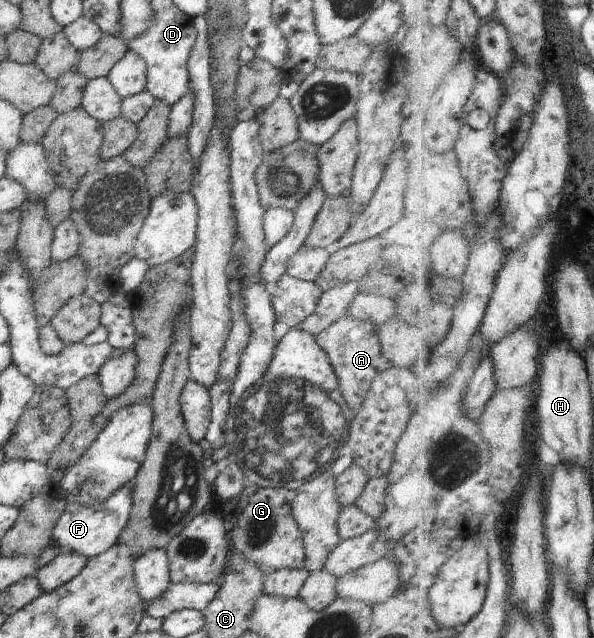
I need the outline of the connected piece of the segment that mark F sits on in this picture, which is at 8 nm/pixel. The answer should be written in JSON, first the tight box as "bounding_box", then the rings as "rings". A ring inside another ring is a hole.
{"bounding_box":[50,482,133,559],"rings":[[[133,482],[126,483],[116,490],[108,500],[95,503],[91,508],[78,505],[68,505],[68,510],[62,513],[57,525],[53,528],[50,544],[60,548],[60,555],[82,554],[87,559],[106,552],[112,545],[118,543],[120,533],[125,529],[130,512],[132,512]]]}

